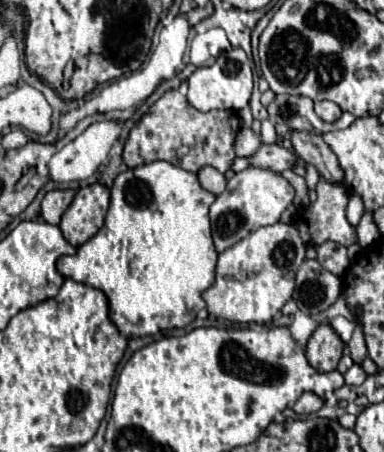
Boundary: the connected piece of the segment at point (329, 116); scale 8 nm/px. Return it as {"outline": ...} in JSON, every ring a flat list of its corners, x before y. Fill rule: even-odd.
{"outline":[[321,100,315,104,315,114,325,120,325,122,335,122,339,116,341,116,341,108,335,104,335,102,329,102,329,100]]}

